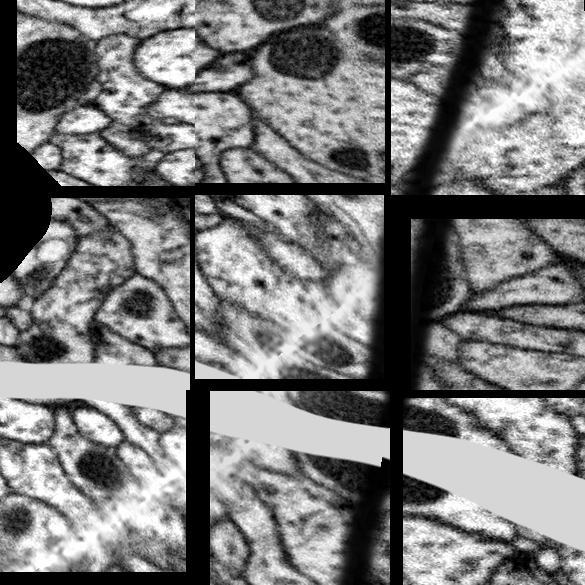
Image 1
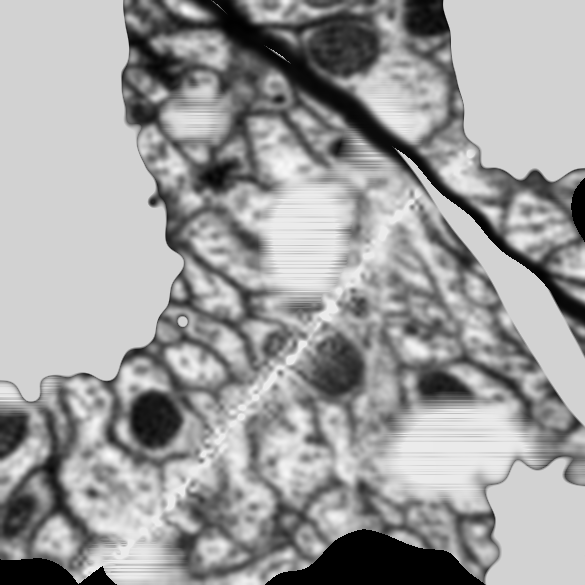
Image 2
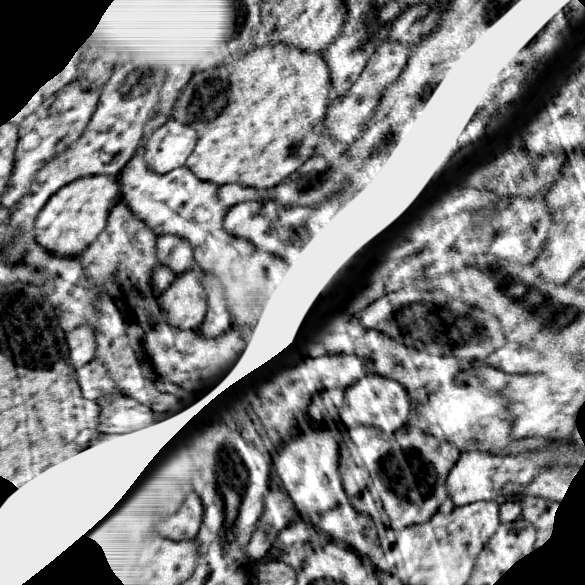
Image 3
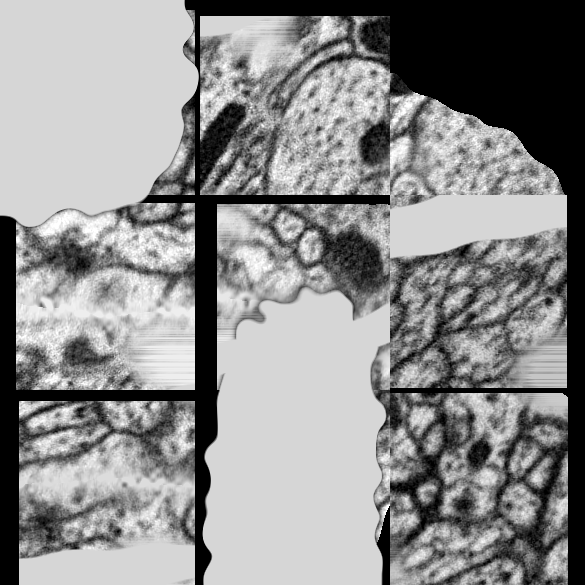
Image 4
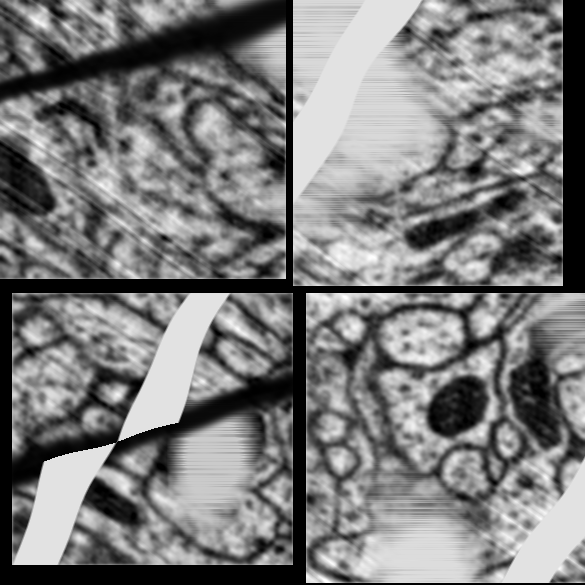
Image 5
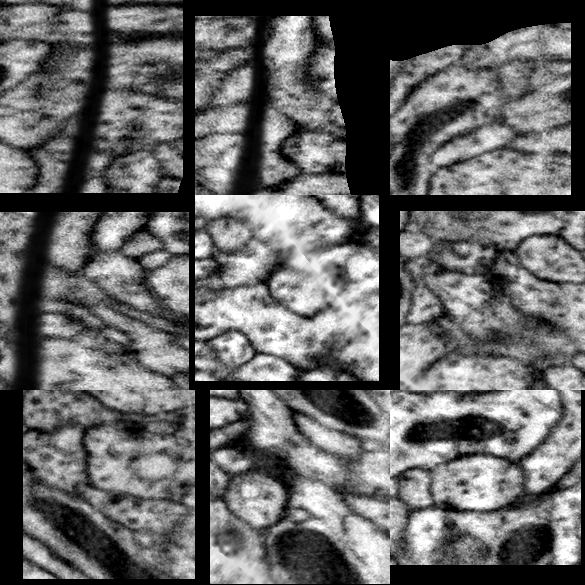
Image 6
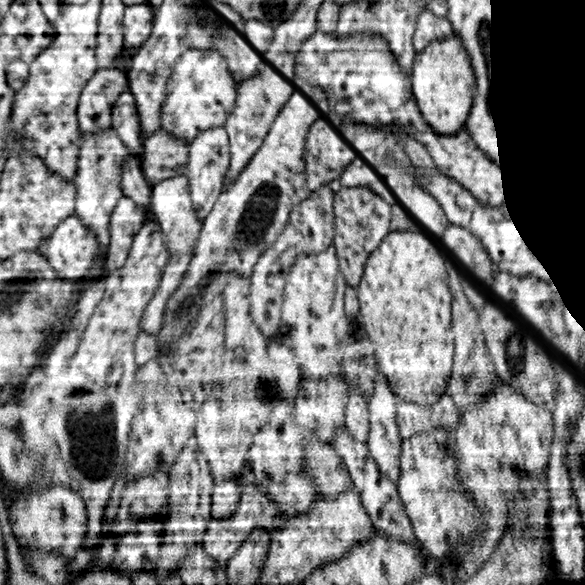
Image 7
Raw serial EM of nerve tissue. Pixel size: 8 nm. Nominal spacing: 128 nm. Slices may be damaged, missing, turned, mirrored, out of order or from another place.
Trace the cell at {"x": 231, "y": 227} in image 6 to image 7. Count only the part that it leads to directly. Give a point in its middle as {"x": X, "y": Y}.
{"x": 138, "y": 22}

